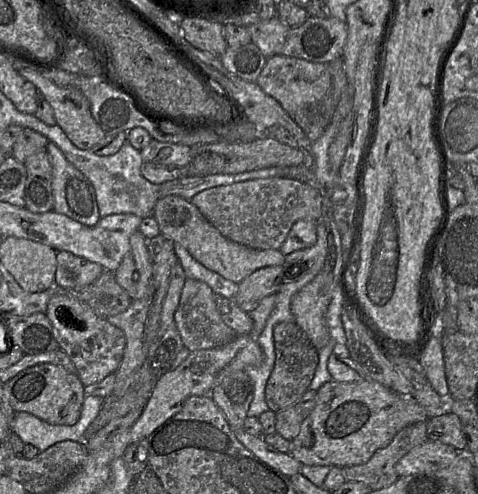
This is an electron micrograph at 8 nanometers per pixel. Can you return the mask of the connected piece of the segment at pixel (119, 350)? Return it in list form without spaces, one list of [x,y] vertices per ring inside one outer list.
[[[58,290],[52,295],[46,315],[54,328],[59,348],[72,360],[77,376],[85,387],[97,384],[116,372],[126,347],[126,338],[121,329],[98,315],[88,304],[78,299],[74,292],[68,290]]]

